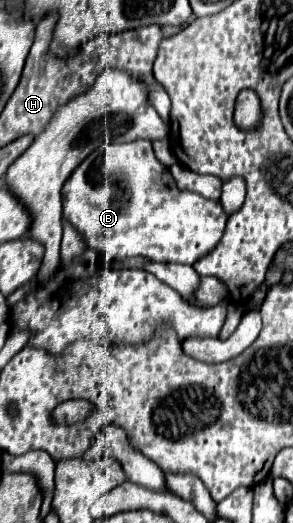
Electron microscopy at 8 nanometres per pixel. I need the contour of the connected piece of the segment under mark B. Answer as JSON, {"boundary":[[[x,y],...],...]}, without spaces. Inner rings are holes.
{"boundary":[[[134,140],[128,144],[108,144],[94,150],[66,180],[62,188],[64,218],[84,234],[88,246],[98,250],[107,263],[128,256],[148,256],[152,262],[194,264],[214,250],[220,242],[228,216],[216,200],[204,200],[190,192],[170,192],[168,168],[156,158],[150,140]]]}

